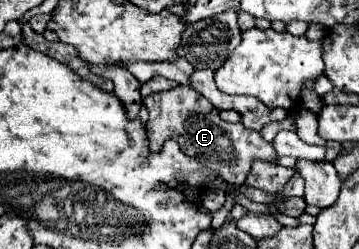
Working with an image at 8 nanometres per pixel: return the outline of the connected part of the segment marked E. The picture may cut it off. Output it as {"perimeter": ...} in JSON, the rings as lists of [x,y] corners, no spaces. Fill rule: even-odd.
{"perimeter":[[[177,86],[167,92],[149,94],[145,98],[145,108],[149,110],[147,138],[151,152],[159,152],[165,140],[177,140],[187,156],[199,160],[205,168],[213,170],[219,178],[235,186],[245,184],[255,160],[277,164],[275,148],[269,146],[259,132],[247,130],[241,122],[223,122],[219,118],[219,110],[213,108],[213,104],[207,108],[207,100],[197,96],[197,92],[193,92],[189,86]]]}

